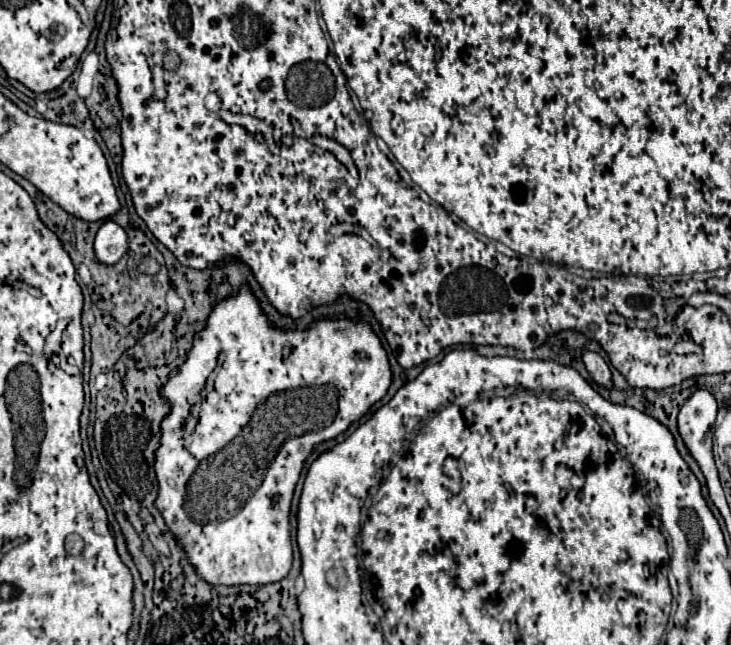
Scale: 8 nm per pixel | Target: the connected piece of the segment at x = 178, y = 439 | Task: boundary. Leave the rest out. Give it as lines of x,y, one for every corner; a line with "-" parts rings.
241,286
241,294
227,298
225,302
219,302
213,308
213,314
209,316
209,322
201,334
197,334
197,342
193,344
193,350
189,352
189,358
179,366
177,376
169,378
169,382
161,388
161,396
171,404
171,414
161,422
163,436
161,436
161,448
157,450
157,462
155,462
155,472
159,480
159,496
157,496
157,508
163,514
167,526
171,528
173,536
183,544
189,562
197,568
201,578
209,584
225,584
225,586
235,586
235,584
269,584
269,582
279,582
285,578
291,570
291,560
293,560
293,548
291,548
291,524
289,524
289,514
291,514
291,500
293,500
293,490
299,480
301,468
305,460
311,456
313,448
325,440
337,438
341,432
345,432
353,422
361,420
369,408
379,402
391,384
391,368
387,362
387,354
379,342
379,338
373,334
373,330
357,320
319,320
311,324
303,332
291,332
291,330
277,330
269,326
269,320
261,312
259,302
251,294
247,286

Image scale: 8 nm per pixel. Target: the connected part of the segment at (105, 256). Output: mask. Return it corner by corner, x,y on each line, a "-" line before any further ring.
113,220
103,222
103,226
99,228
99,232
95,236
93,250
95,250
95,258
101,264
111,266
111,264
119,262
119,258
127,252
127,234
125,234
125,230

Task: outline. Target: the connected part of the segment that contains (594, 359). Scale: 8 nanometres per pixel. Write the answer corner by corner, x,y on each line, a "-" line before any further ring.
585,352
583,354
583,362
585,362
585,368
587,368
589,376
593,378
593,382
597,386
605,386
605,388
613,386
613,382
611,382
611,370
609,370
607,362
599,354

